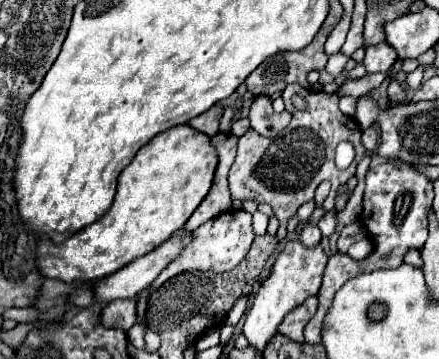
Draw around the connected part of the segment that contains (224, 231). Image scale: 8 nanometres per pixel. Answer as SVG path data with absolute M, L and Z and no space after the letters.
M227 210L227 212L207 220L205 224L201 224L193 232L189 246L157 276L157 280L149 288L155 290L155 288L159 288L159 284L163 284L169 278L173 278L173 276L177 276L181 272L187 272L187 270L229 272L231 268L235 268L245 258L245 254L251 248L253 238L255 238L255 234L253 234L253 228L251 228L251 214L245 212L245 210Z

